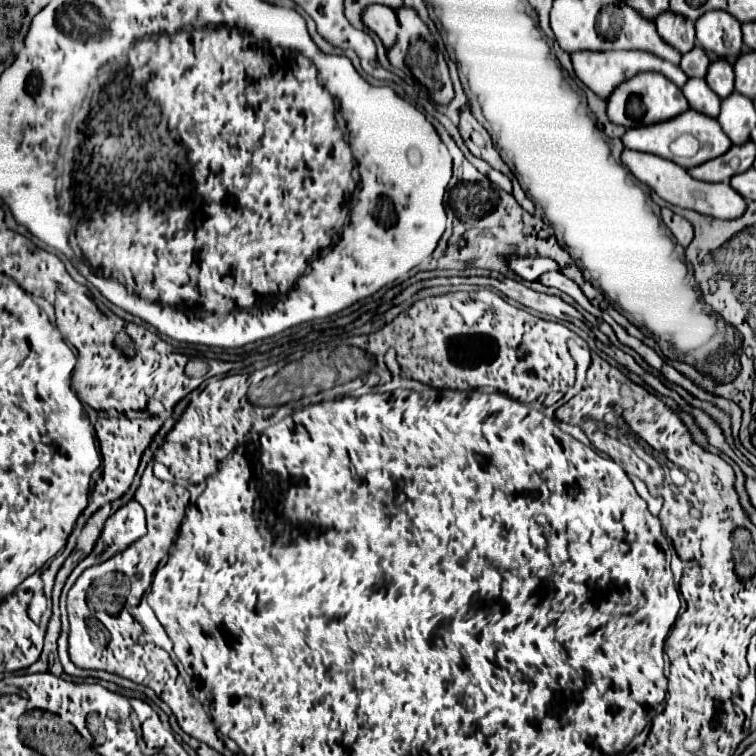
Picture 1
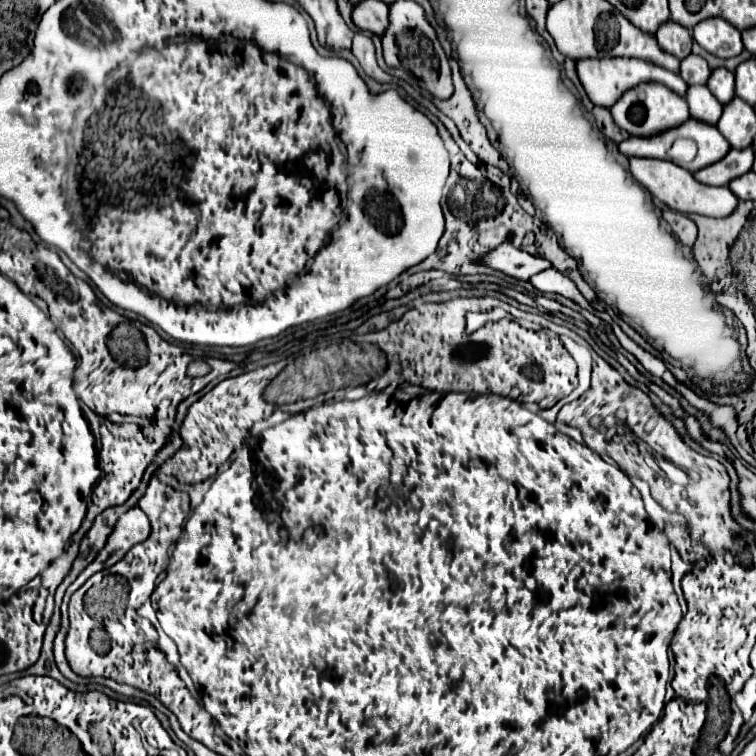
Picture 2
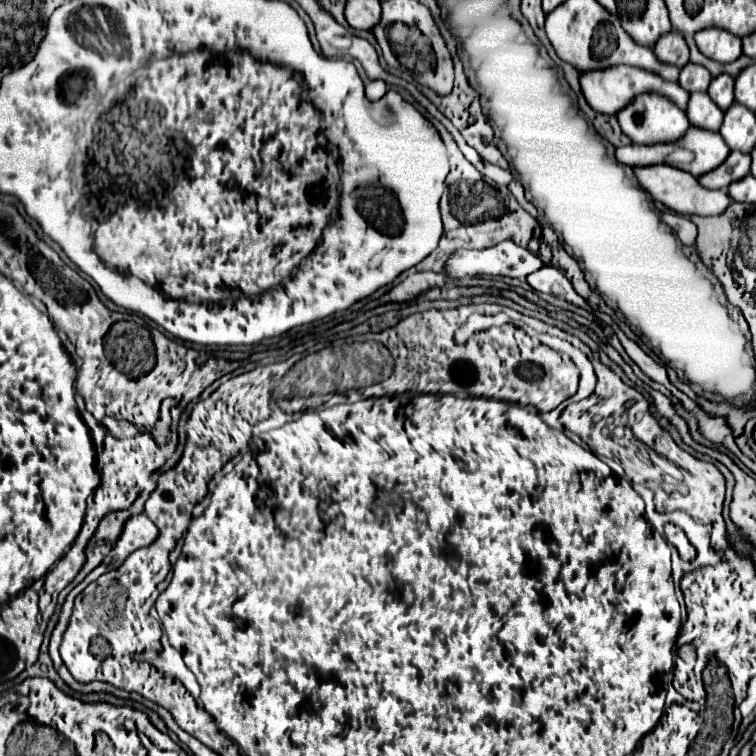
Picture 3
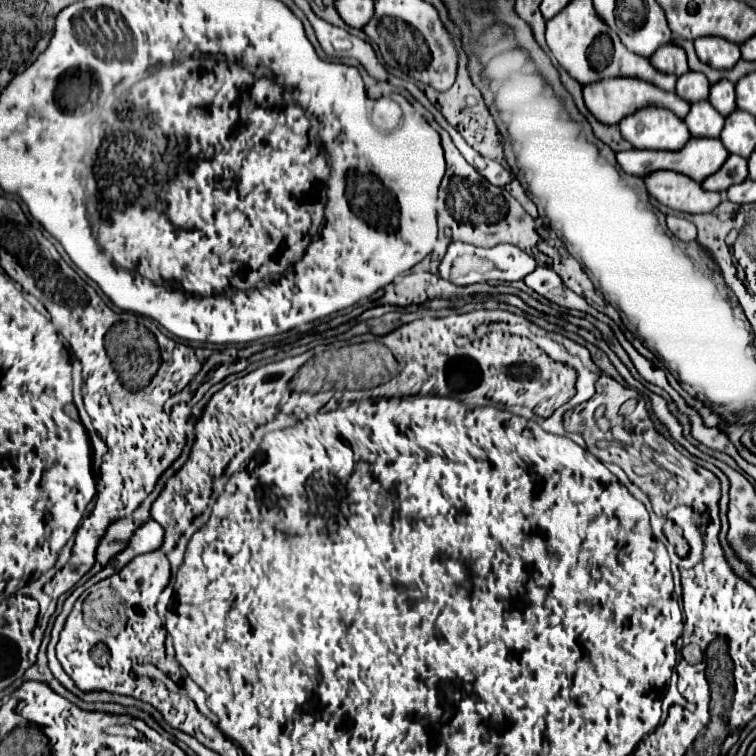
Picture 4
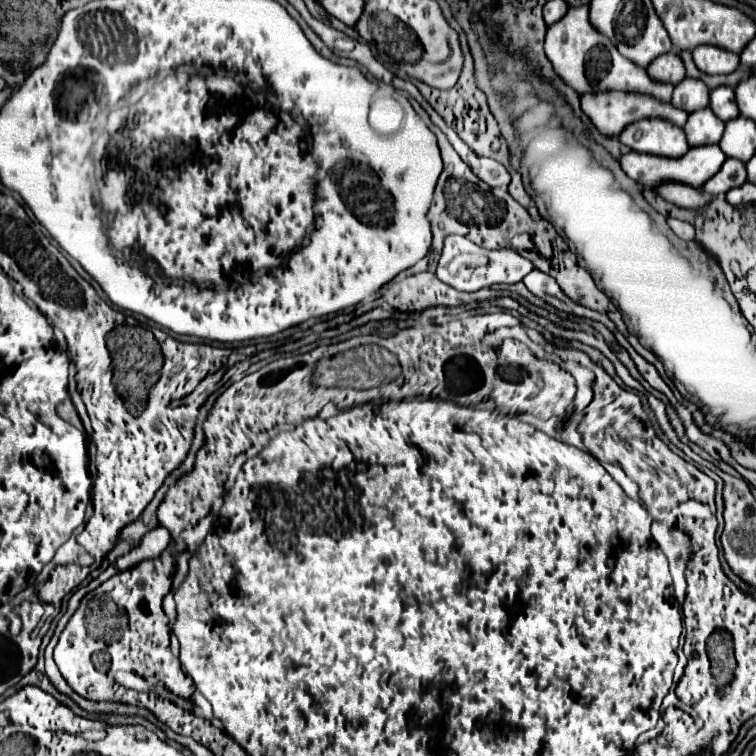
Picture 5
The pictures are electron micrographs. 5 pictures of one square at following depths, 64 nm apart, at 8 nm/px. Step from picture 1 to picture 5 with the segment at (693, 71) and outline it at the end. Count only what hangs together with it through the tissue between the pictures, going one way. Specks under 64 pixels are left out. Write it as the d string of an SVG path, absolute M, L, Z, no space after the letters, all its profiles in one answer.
M686 78L674 88L672 106L682 108L682 110L686 110L690 114L690 112L708 108L708 96L710 96L710 90L702 80Z

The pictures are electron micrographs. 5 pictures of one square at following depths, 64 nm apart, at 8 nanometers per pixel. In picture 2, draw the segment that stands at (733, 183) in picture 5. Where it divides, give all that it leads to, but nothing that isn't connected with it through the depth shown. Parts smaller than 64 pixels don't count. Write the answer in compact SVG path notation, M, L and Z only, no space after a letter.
M730 150L718 164L712 164L700 172L694 174L694 178L702 184L712 184L712 186L728 186L730 180L746 174L752 168L754 160L754 150Z

